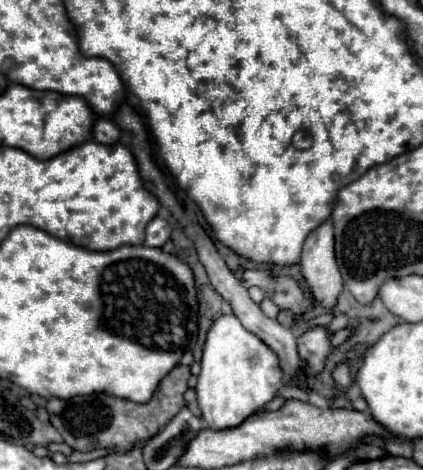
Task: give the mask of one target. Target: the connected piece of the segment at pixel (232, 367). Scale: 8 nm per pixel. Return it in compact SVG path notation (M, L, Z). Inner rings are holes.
M233 314L221 316L213 322L201 360L201 374L197 378L197 402L201 416L209 430L237 428L249 416L261 412L281 388L281 366L277 354L259 342L255 334L245 330Z

